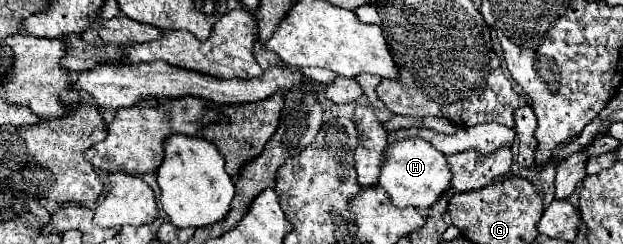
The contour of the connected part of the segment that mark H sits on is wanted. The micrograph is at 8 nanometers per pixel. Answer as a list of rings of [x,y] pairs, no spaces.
[[[410,138],[404,142],[388,144],[386,158],[382,164],[380,186],[390,194],[394,206],[414,206],[418,210],[428,210],[444,192],[450,190],[452,172],[442,152],[438,152],[430,142],[420,138]]]

